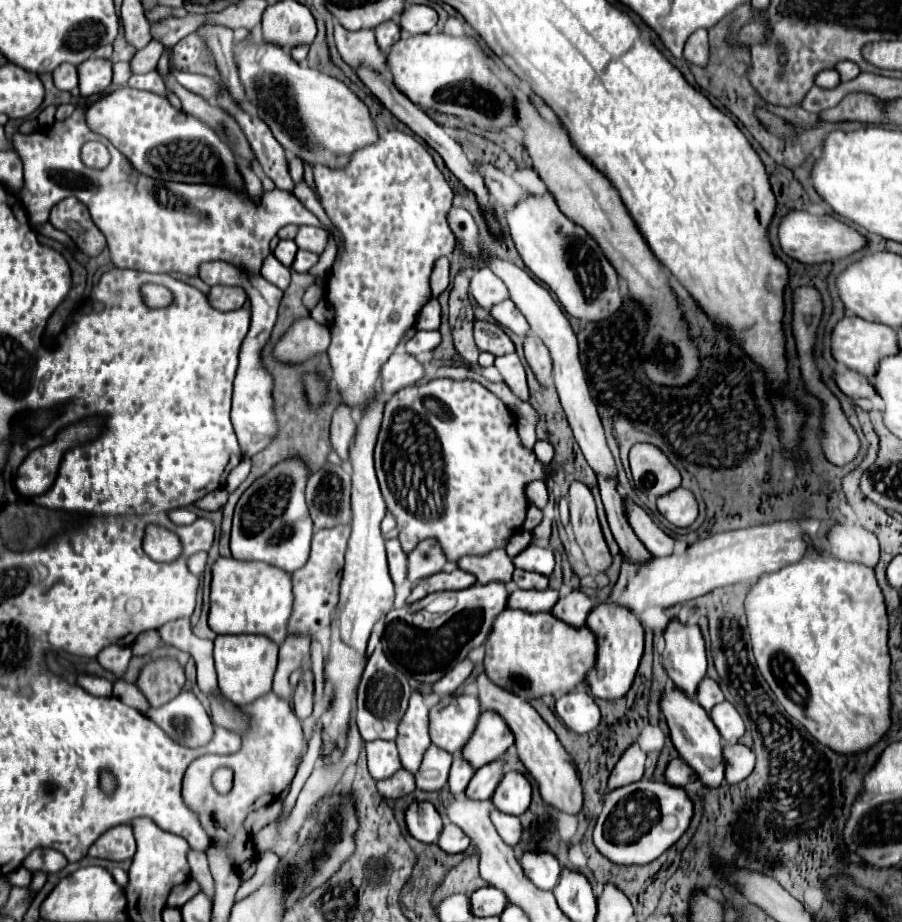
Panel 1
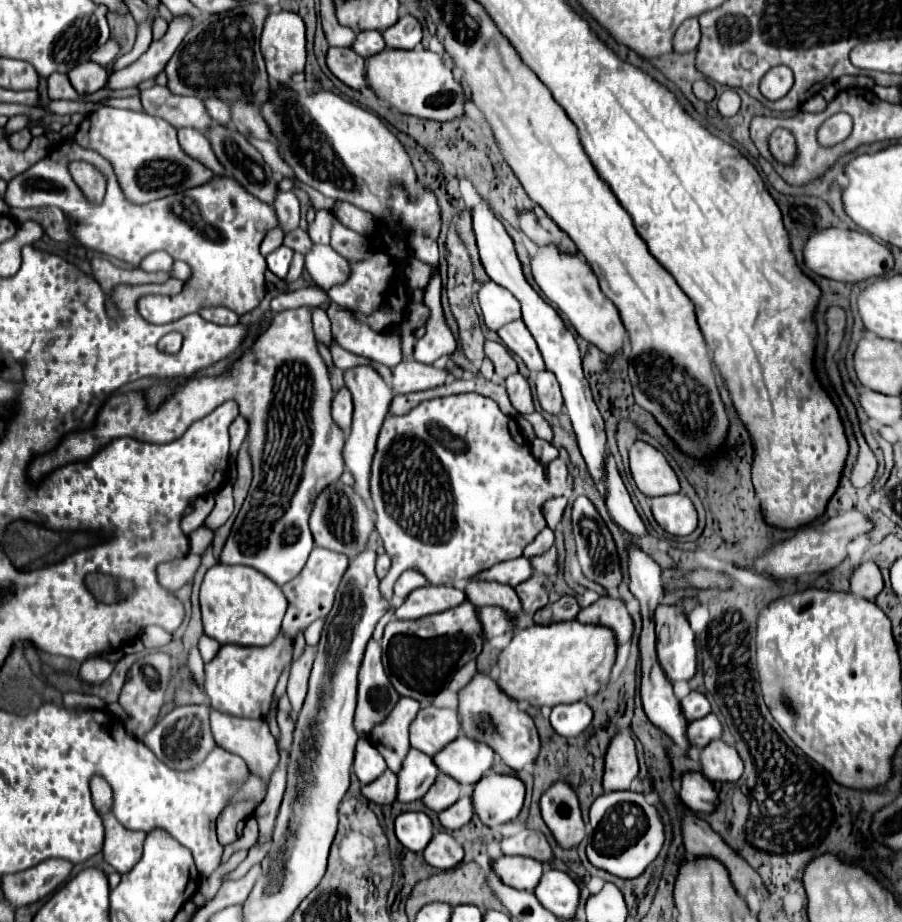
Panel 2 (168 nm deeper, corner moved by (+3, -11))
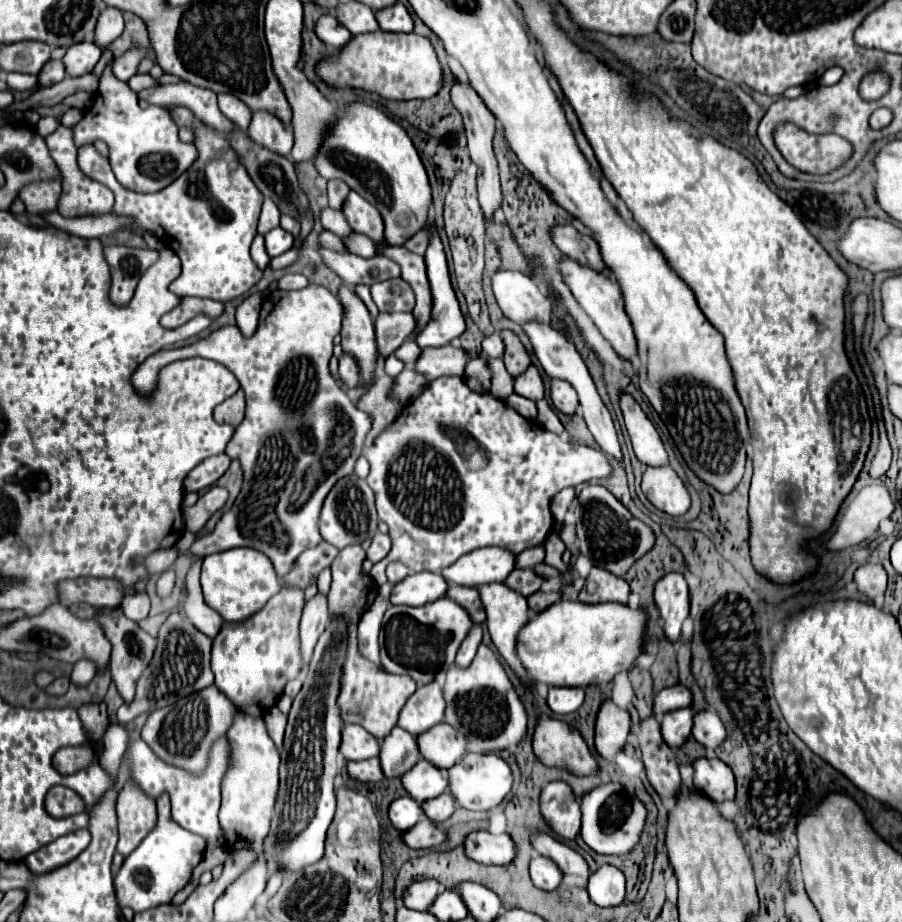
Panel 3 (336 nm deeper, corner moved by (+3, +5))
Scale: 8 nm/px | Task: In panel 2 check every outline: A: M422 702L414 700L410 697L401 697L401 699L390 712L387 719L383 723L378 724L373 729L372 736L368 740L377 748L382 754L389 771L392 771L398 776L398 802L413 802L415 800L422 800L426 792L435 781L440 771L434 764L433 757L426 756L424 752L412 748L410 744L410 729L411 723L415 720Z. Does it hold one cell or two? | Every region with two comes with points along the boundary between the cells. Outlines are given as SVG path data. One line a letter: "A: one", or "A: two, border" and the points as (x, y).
A: two, border (410, 746), (399, 771), (395, 774)

